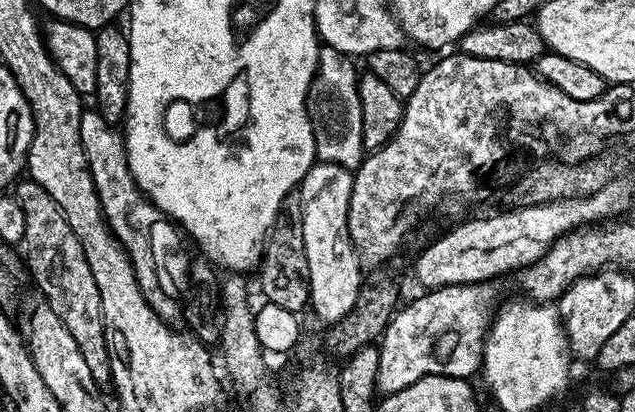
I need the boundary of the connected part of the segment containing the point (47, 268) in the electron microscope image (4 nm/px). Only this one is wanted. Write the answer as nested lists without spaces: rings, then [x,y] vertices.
[[[22,181],[17,183],[19,186],[16,191],[20,208],[24,208],[24,236],[20,250],[30,274],[30,282],[38,285],[37,293],[46,299],[52,312],[60,316],[64,328],[72,332],[72,340],[76,340],[94,381],[99,384],[109,383],[112,375],[110,358],[106,354],[108,331],[102,320],[100,292],[96,288],[96,279],[92,277],[92,268],[88,268],[84,248],[80,245],[80,240],[76,240],[76,232],[72,232],[68,220],[64,220],[60,204],[56,204],[56,200],[52,200],[52,196],[48,196],[40,184]]]

